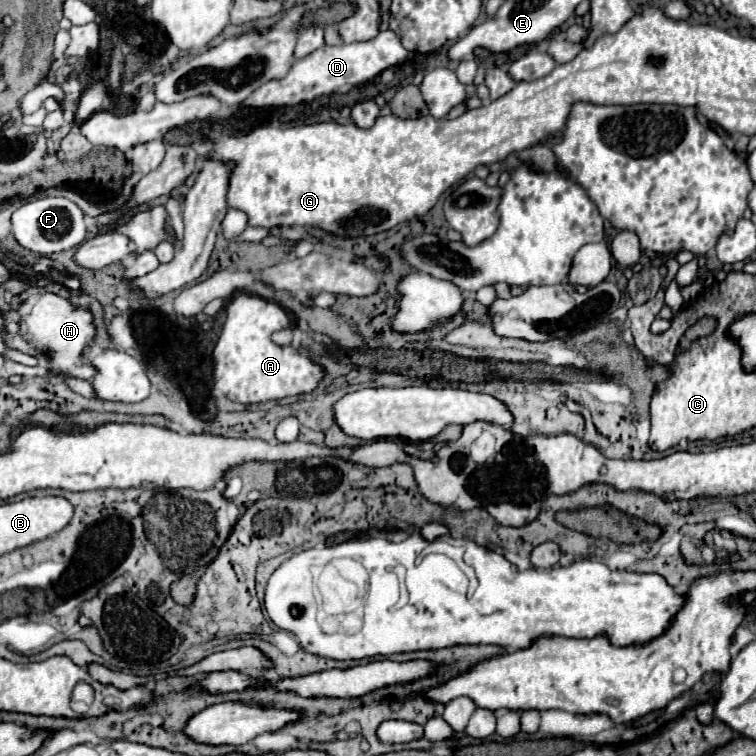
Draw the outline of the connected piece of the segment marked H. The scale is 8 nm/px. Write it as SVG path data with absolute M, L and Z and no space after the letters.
M45 292L39 298L39 302L33 306L33 312L23 318L21 326L23 326L23 332L33 338L33 342L37 342L43 348L53 352L53 360L49 362L49 368L69 372L71 376L83 378L83 380L89 380L95 374L95 370L89 364L79 362L81 360L81 350L93 340L93 332L95 332L93 316L87 310L83 310L79 306L73 306L63 296Z

